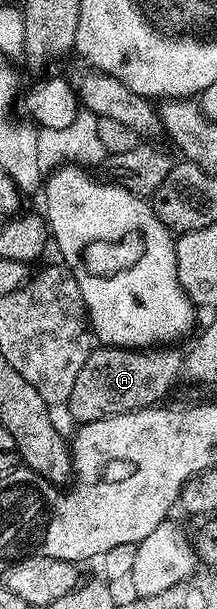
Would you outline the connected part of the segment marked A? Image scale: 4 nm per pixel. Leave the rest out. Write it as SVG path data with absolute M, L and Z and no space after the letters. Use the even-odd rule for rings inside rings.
M176 346L139 348L93 347L90 358L74 378L74 390L66 401L77 425L98 422L139 408L159 405L182 376L182 352Z

